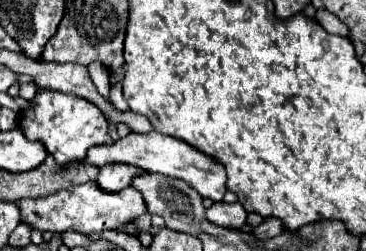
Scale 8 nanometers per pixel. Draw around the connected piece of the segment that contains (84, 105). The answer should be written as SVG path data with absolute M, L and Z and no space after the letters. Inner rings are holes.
M41 89L35 93L31 107L19 113L19 127L29 141L41 141L57 163L73 163L77 159L85 159L89 147L111 143L111 137L107 135L107 121L97 105L73 93L53 89Z

